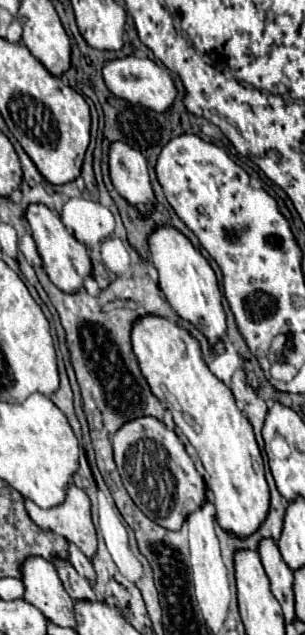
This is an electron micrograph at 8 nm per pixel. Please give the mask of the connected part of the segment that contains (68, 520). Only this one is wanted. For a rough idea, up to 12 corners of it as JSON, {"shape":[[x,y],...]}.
{"shape":[[74,483],[64,501],[40,509],[24,507],[38,527],[72,541],[92,557],[96,529],[90,499]]}

